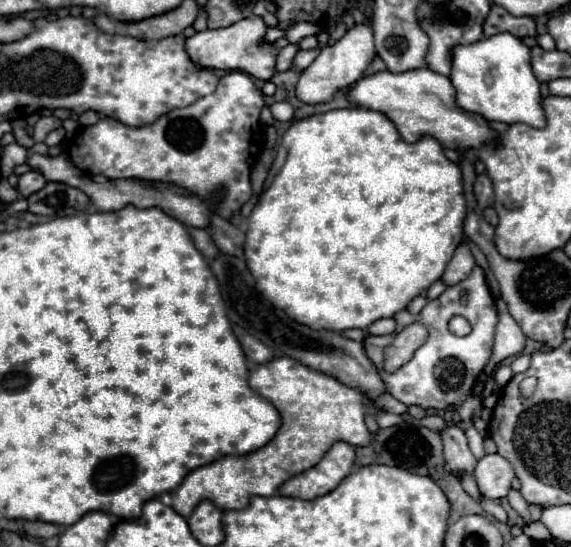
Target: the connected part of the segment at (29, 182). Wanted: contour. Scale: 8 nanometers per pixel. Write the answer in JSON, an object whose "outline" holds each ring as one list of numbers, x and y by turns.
{"outline":[[29,171,19,177,19,193,23,197,29,197,35,191,41,191,45,185,47,185,47,179,43,179,43,175,39,175,37,171]]}

